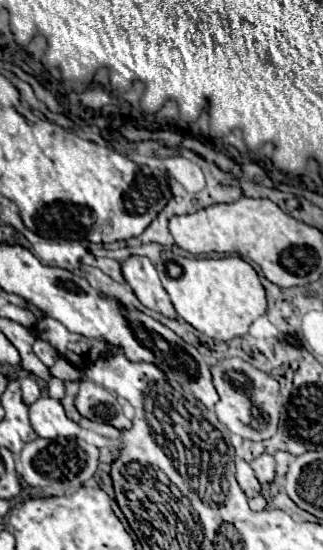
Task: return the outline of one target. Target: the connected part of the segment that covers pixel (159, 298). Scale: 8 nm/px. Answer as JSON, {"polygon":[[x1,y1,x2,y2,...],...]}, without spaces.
{"polygon":[[129,256,121,264,121,274,123,274,125,282,133,288,133,292,141,300,141,304,145,304,147,308,157,310,169,318,177,316,165,288,161,286,157,270,149,258]]}

